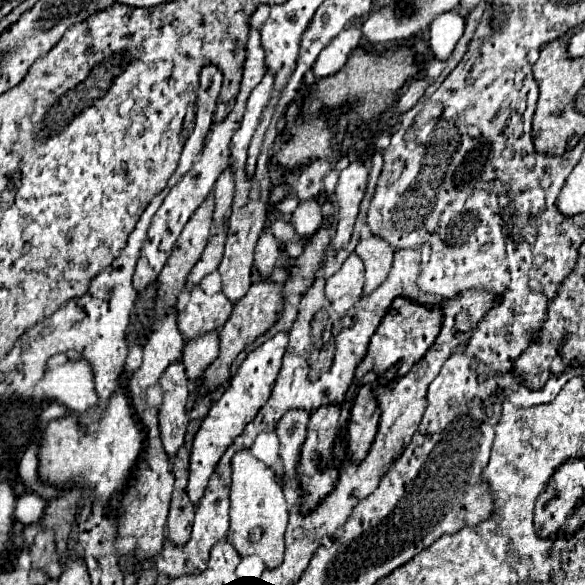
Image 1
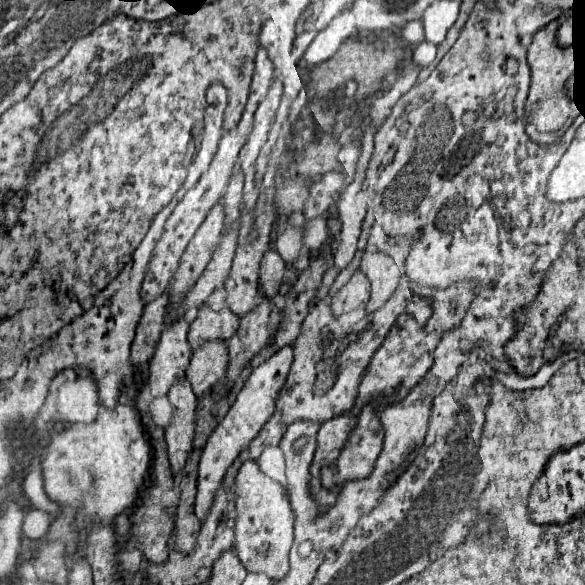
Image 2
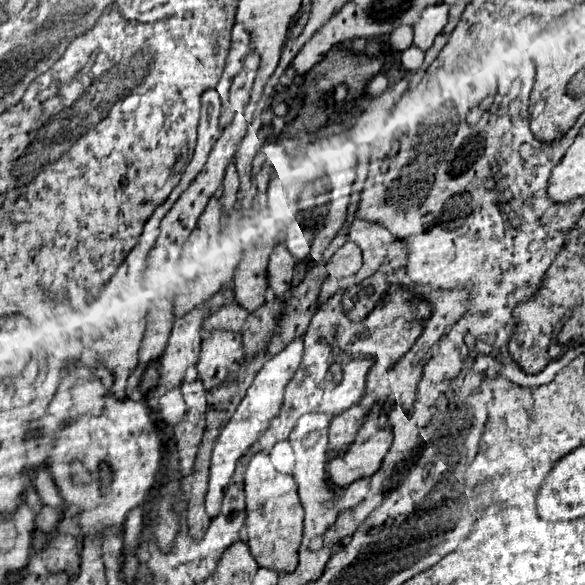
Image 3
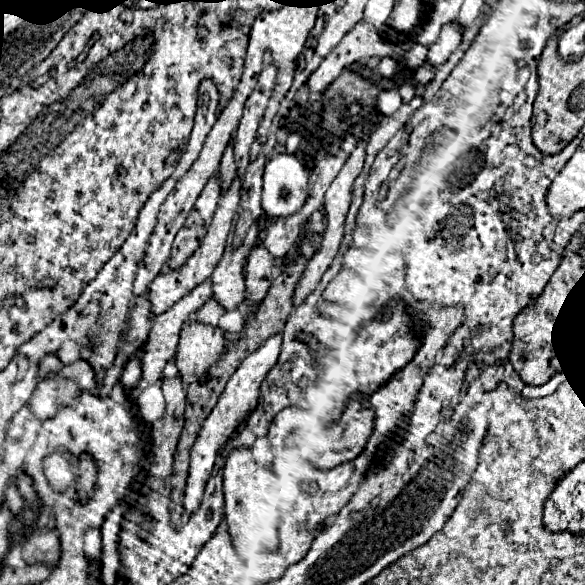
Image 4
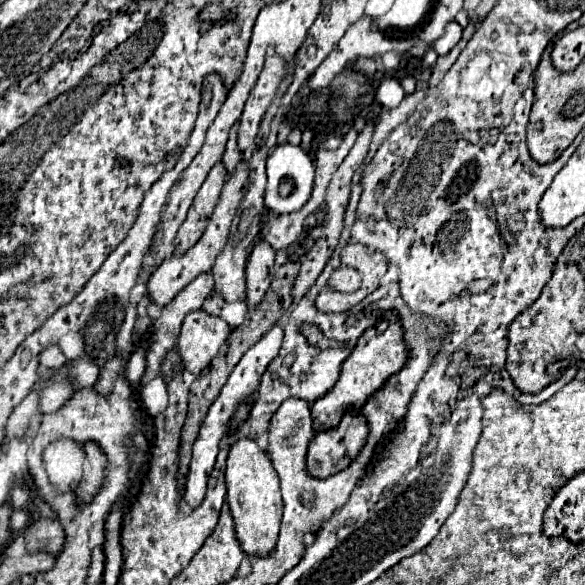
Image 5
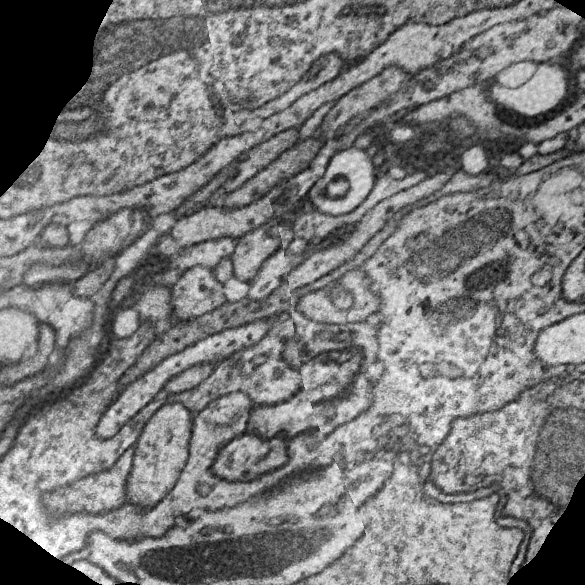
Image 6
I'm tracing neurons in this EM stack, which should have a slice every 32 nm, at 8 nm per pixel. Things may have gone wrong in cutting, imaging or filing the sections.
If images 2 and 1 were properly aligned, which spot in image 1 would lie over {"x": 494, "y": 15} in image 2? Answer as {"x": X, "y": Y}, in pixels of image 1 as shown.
{"x": 501, "y": 30}

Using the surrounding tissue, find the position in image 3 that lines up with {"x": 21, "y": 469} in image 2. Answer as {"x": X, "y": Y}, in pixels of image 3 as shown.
{"x": 32, "y": 464}

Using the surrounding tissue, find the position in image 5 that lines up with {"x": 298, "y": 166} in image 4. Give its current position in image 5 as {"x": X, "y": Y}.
{"x": 301, "y": 159}

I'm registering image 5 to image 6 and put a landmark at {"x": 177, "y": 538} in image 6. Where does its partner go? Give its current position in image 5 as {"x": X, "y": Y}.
{"x": 311, "y": 555}

